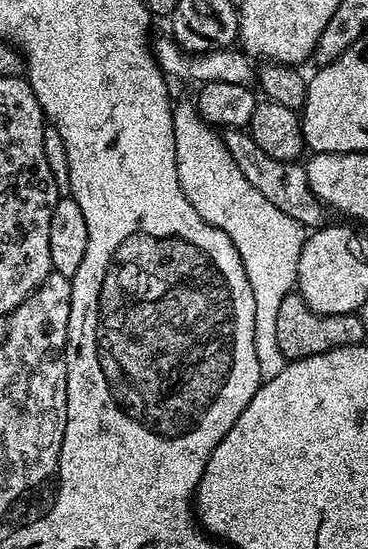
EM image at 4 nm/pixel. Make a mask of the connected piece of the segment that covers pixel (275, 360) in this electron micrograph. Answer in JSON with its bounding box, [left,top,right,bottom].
[171,99,308,380]

